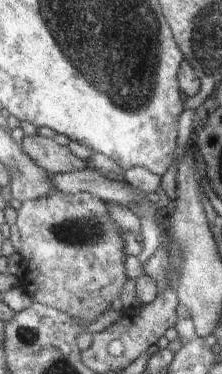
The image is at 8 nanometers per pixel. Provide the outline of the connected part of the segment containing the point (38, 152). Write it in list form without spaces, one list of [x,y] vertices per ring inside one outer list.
[[[25,135],[21,142],[24,151],[49,174],[70,173],[89,166],[88,160],[80,159],[65,145],[59,145],[51,137]]]

